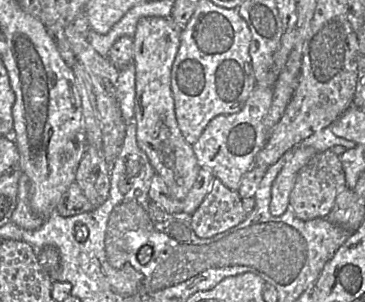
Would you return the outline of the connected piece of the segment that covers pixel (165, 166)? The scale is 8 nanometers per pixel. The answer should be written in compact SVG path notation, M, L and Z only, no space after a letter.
M145 17L138 21L133 39L135 67L135 105L133 121L136 140L156 174L162 177L169 194L182 201L200 171L192 145L187 143L178 127L171 92L171 69L177 55L182 28L171 18Z

